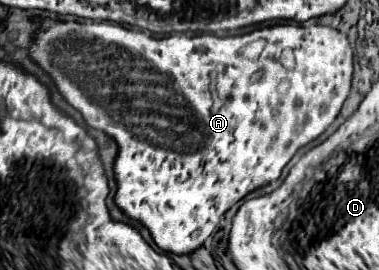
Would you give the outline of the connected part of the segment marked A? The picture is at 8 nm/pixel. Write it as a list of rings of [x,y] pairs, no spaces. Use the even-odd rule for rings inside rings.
[[[40,20],[40,30],[36,34],[36,44],[32,46],[32,58],[52,76],[58,90],[66,98],[68,104],[72,104],[76,110],[82,112],[88,126],[104,130],[108,136],[112,136],[118,146],[118,158],[114,164],[116,180],[118,180],[118,192],[116,192],[116,204],[134,220],[140,220],[152,234],[154,242],[172,254],[190,254],[202,242],[214,232],[220,216],[234,206],[238,200],[242,200],[246,194],[254,192],[260,186],[266,186],[268,182],[276,180],[282,172],[282,168],[290,162],[290,158],[296,154],[298,148],[318,138],[336,118],[340,112],[348,90],[352,82],[352,48],[348,44],[348,38],[330,28],[330,26],[300,26],[300,24],[276,24],[268,28],[254,30],[244,36],[214,36],[214,34],[170,34],[170,36],[154,36],[146,30],[134,30],[134,28],[122,28],[114,22],[52,22],[52,20]],[[264,40],[266,46],[258,56],[258,62],[248,62],[240,58],[240,50],[254,42]],[[250,74],[256,74],[258,80],[250,82]]]

